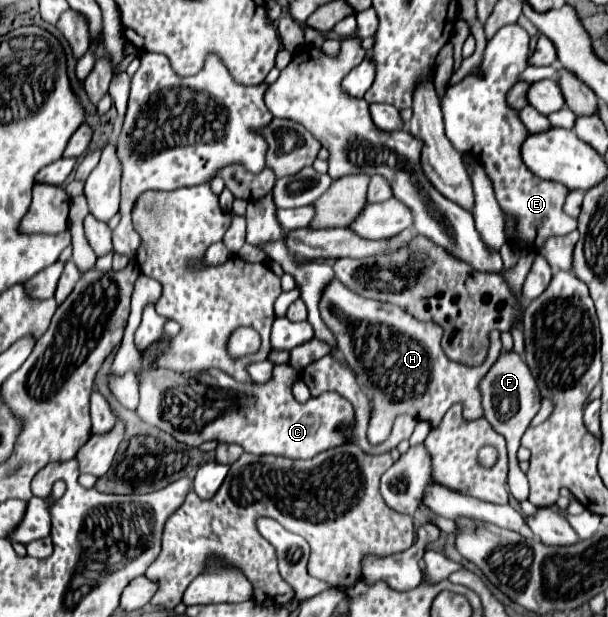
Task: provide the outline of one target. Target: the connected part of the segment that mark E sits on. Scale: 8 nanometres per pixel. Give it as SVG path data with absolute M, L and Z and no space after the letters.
M518 23L512 25L512 31L500 31L498 37L500 49L484 49L478 73L466 75L458 85L448 87L442 99L446 137L460 153L478 157L482 161L488 177L494 181L496 199L502 211L506 215L518 217L520 239L528 247L540 249L540 245L544 245L548 237L574 231L578 221L570 219L562 211L568 189L560 183L538 179L524 167L520 157L520 145L530 133L520 123L518 111L506 105L506 93L526 69L530 37Z

